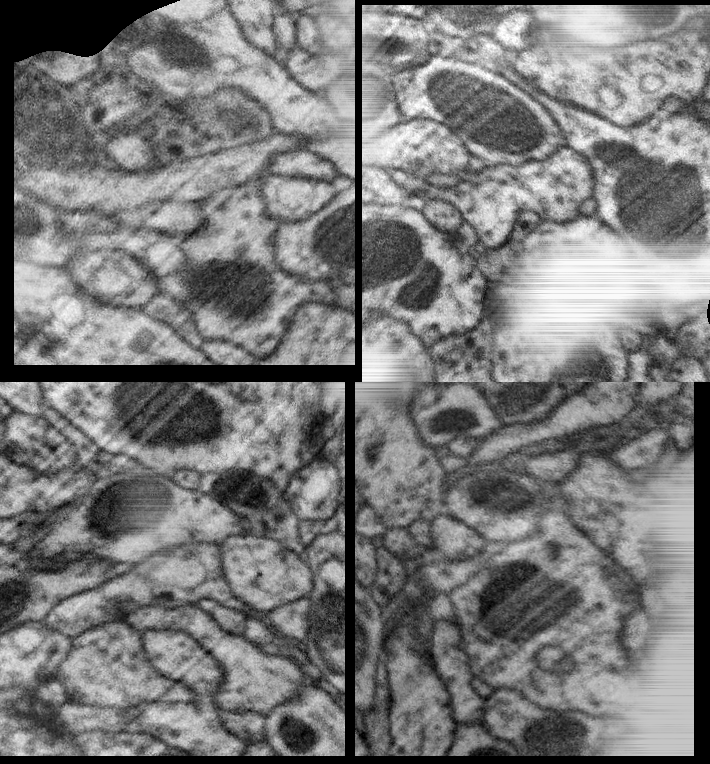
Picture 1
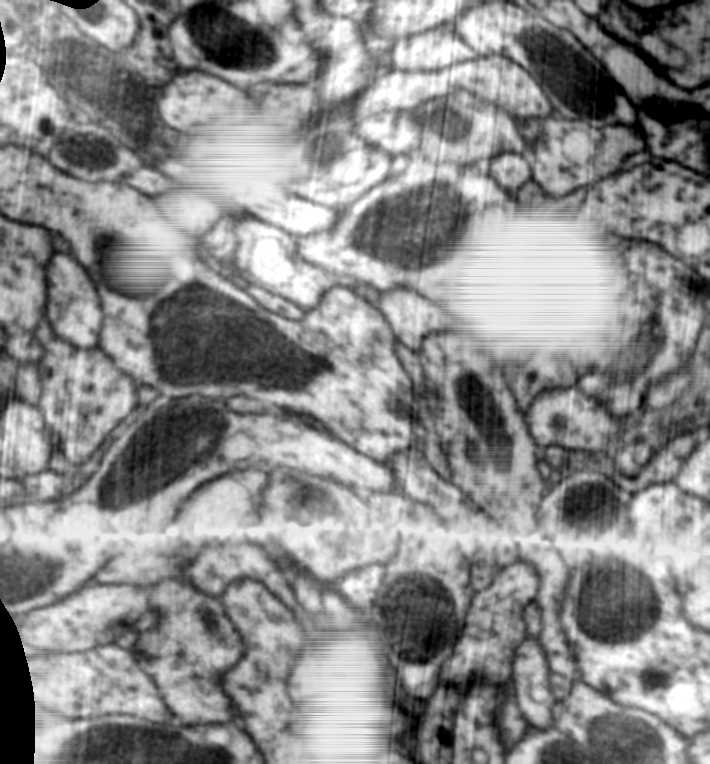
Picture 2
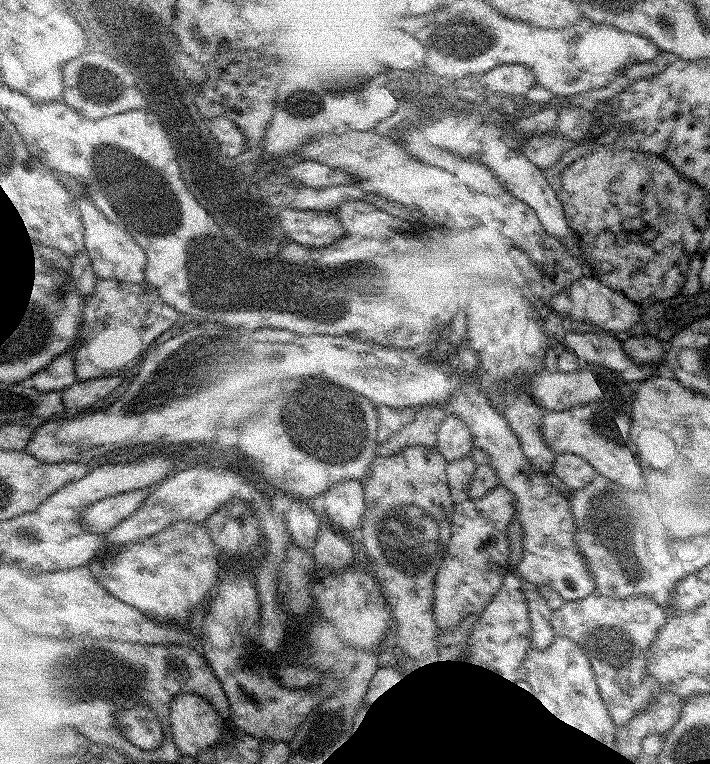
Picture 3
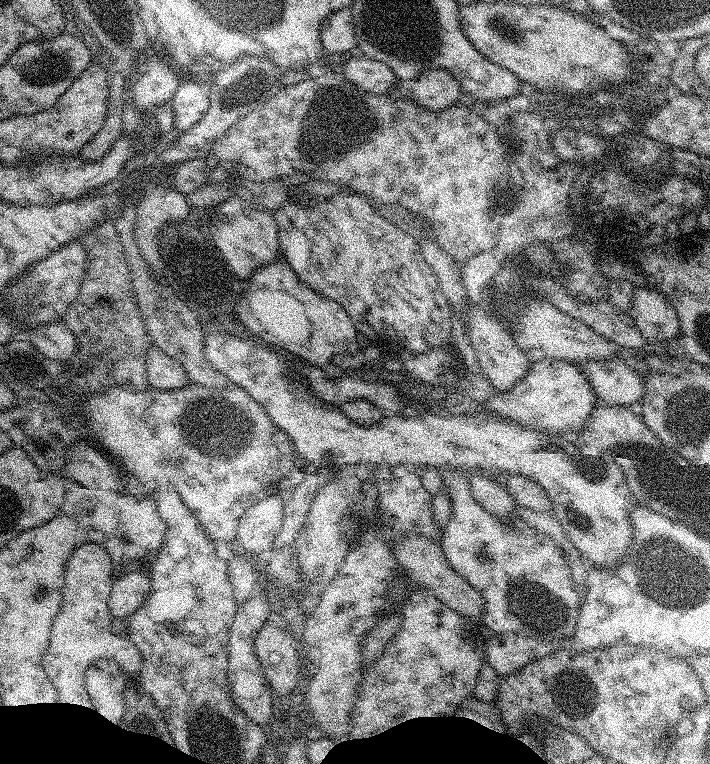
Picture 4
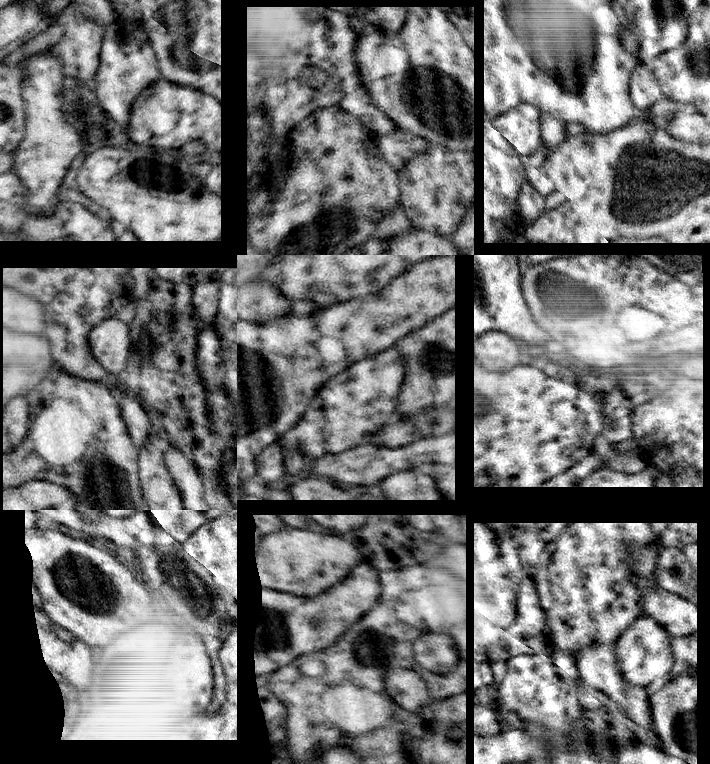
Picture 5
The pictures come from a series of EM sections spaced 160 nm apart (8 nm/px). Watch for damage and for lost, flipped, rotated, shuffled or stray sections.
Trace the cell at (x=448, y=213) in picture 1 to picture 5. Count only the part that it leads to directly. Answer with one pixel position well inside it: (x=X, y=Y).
(x=497, y=352)

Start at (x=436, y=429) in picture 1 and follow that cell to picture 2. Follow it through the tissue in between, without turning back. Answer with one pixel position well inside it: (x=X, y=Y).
(x=551, y=417)

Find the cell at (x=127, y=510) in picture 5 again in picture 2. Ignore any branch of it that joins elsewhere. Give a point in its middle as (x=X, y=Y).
(x=104, y=16)

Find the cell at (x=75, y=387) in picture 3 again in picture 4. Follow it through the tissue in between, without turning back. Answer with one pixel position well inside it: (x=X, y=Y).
(x=56, y=341)

